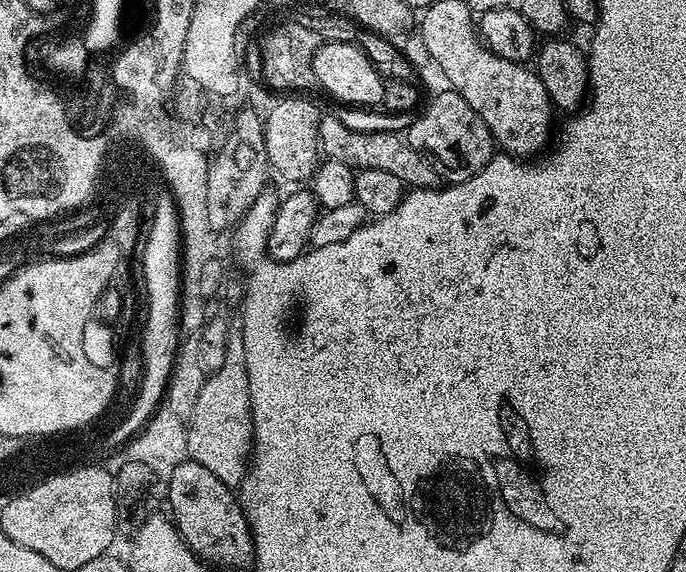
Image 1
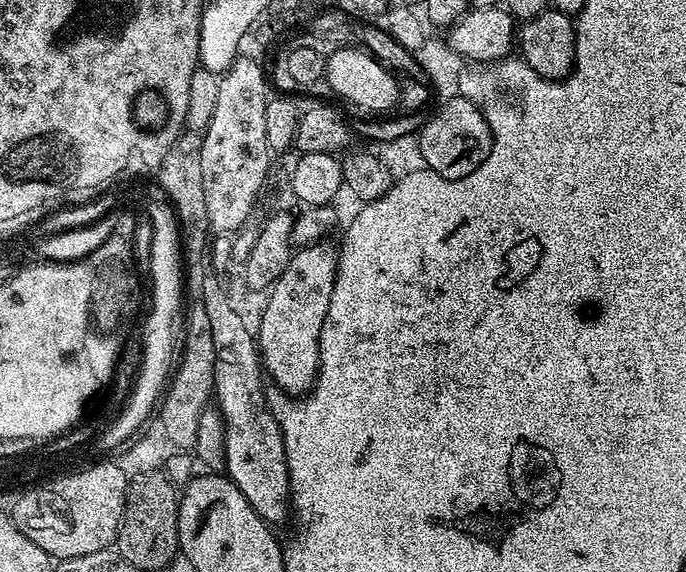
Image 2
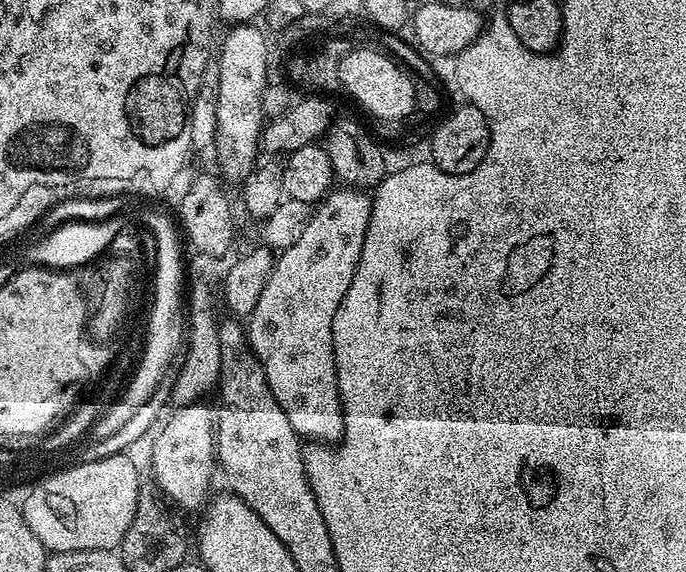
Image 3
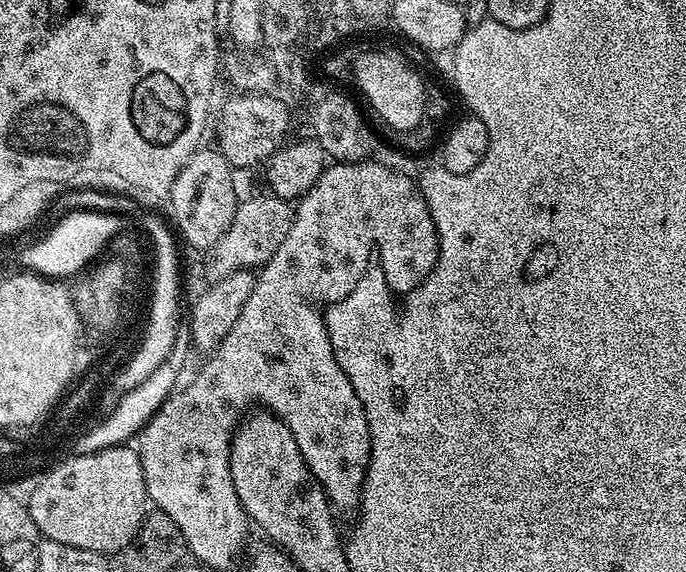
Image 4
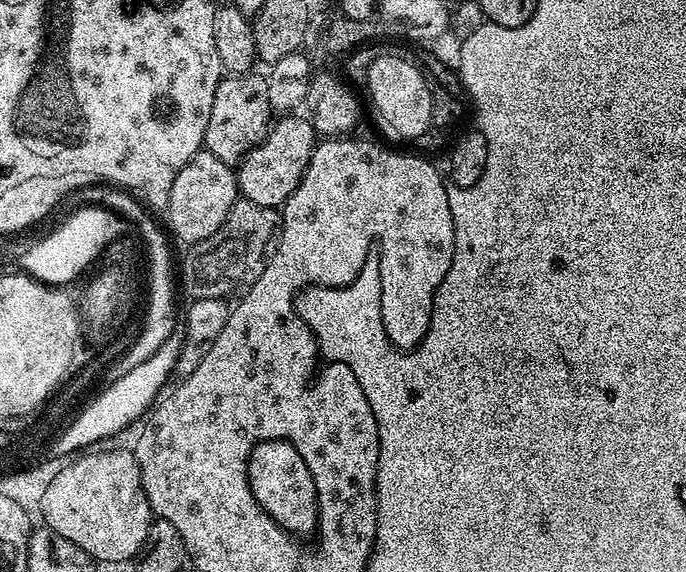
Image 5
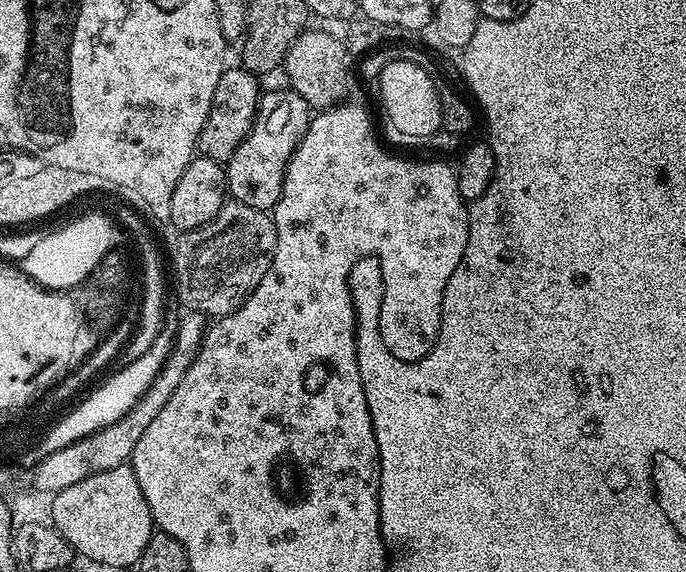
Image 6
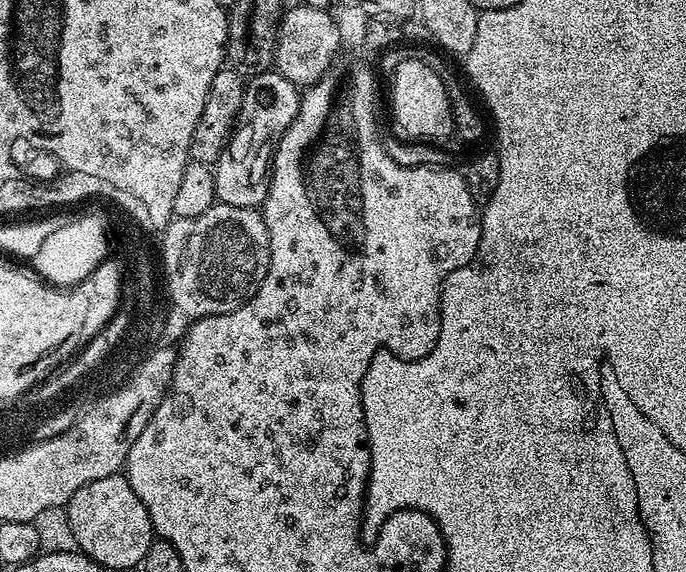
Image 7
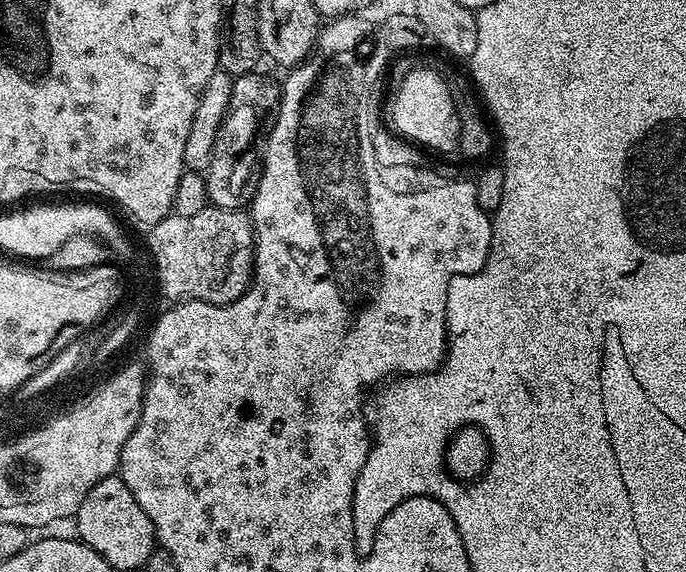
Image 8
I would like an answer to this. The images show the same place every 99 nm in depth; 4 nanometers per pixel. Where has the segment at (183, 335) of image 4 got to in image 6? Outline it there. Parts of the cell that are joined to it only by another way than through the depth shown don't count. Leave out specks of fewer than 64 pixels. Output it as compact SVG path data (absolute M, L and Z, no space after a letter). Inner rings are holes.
M174 288L167 289L163 300L164 321L160 325L157 338L154 338L153 345L146 350L145 354L142 354L141 358L123 363L120 370L116 371L110 378L102 381L85 400L82 398L77 399L78 409L76 412L72 413L72 416L68 416L66 420L61 421L61 424L56 425L52 432L48 432L48 435L40 440L40 448L36 448L36 452L32 452L32 456L40 457L54 454L58 450L62 450L66 446L94 434L106 426L113 425L141 400L142 394L153 384L154 378L161 372L166 358L169 357L170 350L173 349L174 338L177 337L182 315L181 306L176 290Z

